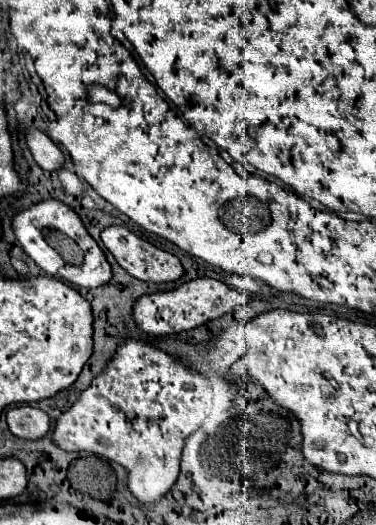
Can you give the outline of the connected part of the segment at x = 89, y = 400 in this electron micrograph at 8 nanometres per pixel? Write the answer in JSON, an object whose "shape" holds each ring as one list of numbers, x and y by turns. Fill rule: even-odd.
{"shape":[[127,340,121,348,117,348,105,372,97,376,91,382,91,386,81,394,77,404,73,404,67,412,59,416,59,420,55,422,53,438,67,452,85,450,105,456,107,460,119,462,129,470,129,484,127,484,129,492,141,504,155,504,177,480,183,440,191,432,195,432,201,426,201,422,207,418,207,410,209,410,207,394,215,394,211,380,191,372,175,358,167,356,165,352,149,344]]}

